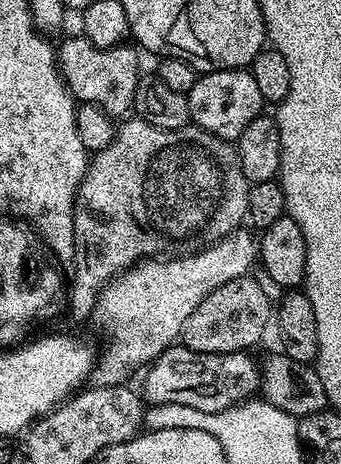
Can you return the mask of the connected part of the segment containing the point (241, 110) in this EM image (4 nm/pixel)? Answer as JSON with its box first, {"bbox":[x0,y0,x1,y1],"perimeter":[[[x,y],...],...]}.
{"bbox":[187,68,263,142],"perimeter":[[[228,68],[198,75],[195,86],[191,86],[187,95],[190,121],[196,127],[230,142],[235,142],[239,134],[247,130],[247,125],[263,112],[259,85],[253,75],[243,68]]]}

